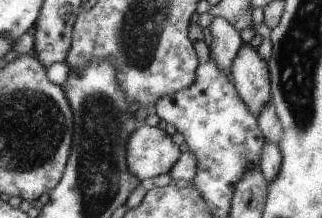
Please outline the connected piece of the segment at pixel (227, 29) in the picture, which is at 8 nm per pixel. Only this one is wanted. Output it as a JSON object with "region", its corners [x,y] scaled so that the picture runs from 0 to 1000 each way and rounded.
{"region":[[[680,73],[661,83],[646,133],[655,156],[649,234],[661,289],[674,317],[705,339],[702,349],[717,376],[720,353],[711,321],[742,211],[755,197],[742,147],[702,87]]]}

